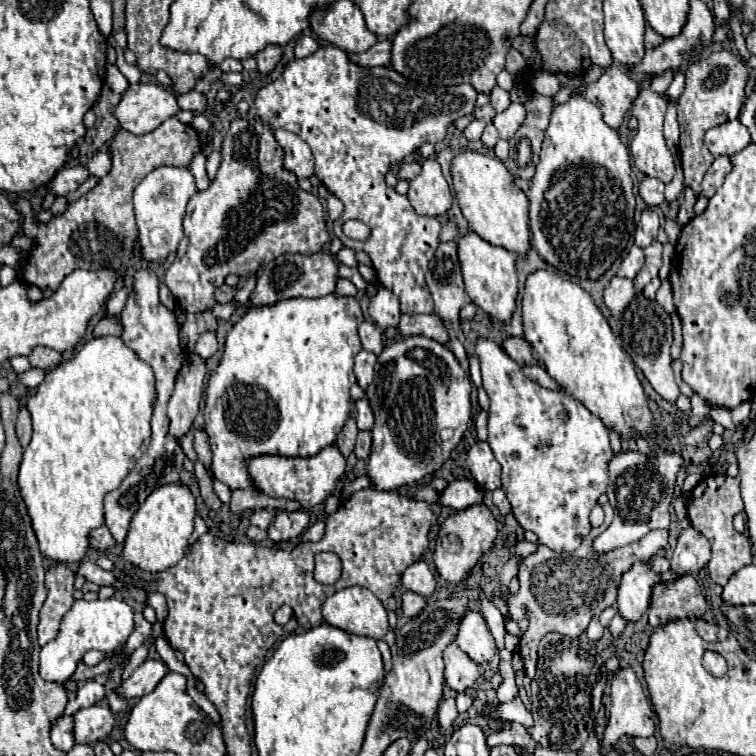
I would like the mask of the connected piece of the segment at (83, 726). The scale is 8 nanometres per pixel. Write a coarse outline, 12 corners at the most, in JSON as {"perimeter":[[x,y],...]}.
{"perimeter":[[107,704],[73,714],[77,744],[105,740],[111,734]]}

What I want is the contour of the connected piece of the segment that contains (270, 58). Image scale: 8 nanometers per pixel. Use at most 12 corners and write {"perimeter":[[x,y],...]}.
{"perimeter":[[271,44],[255,54],[261,74],[281,60],[283,48]]}

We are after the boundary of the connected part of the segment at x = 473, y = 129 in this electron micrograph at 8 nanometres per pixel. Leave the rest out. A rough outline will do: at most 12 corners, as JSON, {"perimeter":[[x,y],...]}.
{"perimeter":[[471,120],[463,136],[479,140],[485,128],[483,120]]}

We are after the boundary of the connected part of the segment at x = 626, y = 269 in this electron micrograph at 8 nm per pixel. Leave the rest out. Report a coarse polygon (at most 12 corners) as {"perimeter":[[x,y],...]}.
{"perimeter":[[639,246],[629,250],[617,276],[635,278],[645,264]]}

